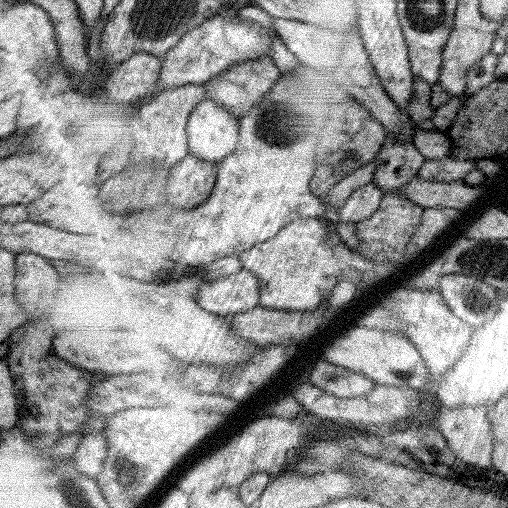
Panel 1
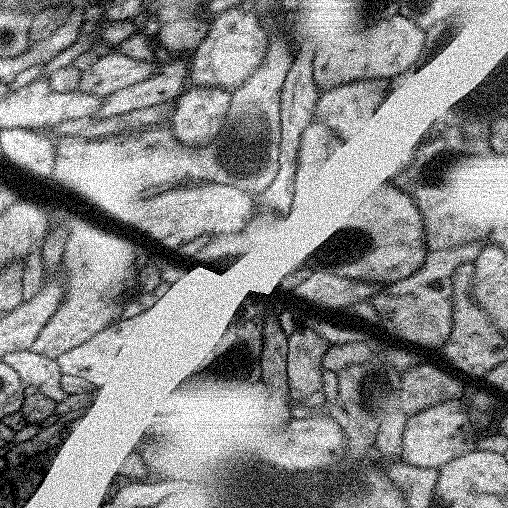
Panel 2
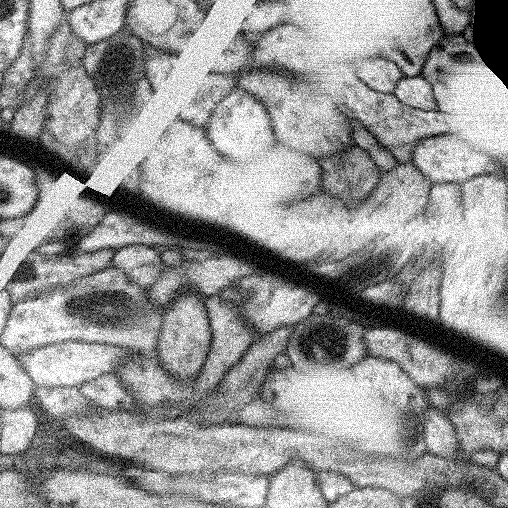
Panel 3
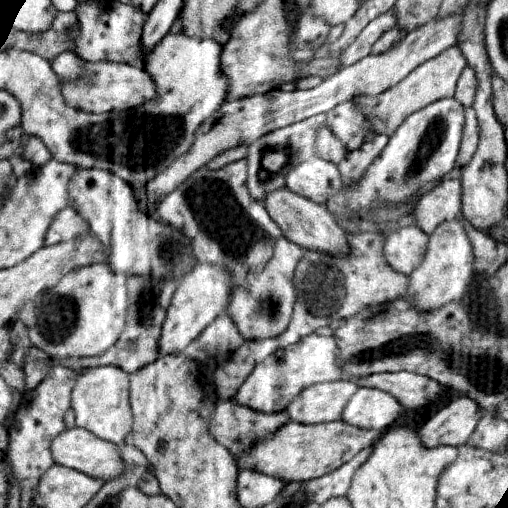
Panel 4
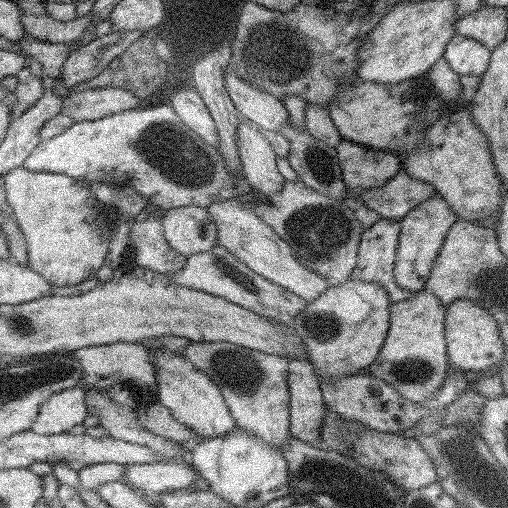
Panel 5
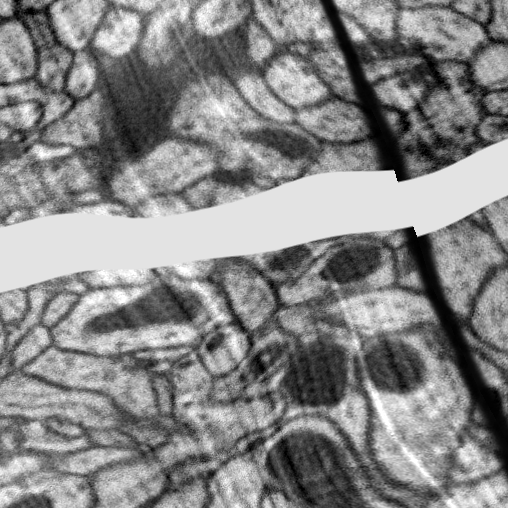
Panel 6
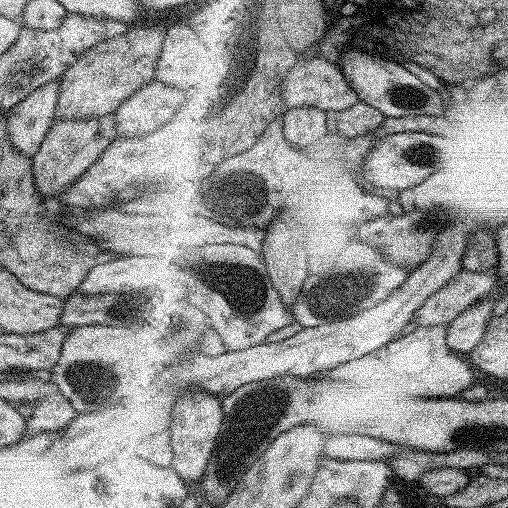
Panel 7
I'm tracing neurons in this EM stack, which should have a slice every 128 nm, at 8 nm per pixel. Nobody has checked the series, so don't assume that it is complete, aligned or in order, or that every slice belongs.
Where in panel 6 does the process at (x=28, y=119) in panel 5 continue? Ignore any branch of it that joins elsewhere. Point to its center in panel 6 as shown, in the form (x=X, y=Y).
(x=35, y=343)

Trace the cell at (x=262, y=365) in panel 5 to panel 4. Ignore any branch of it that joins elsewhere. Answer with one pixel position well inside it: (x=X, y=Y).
(x=139, y=144)

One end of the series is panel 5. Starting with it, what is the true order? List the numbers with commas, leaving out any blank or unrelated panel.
5, 2, 6, 4, 7, 3, 1

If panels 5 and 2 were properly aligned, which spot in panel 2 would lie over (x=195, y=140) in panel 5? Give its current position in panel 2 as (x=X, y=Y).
(x=248, y=381)

